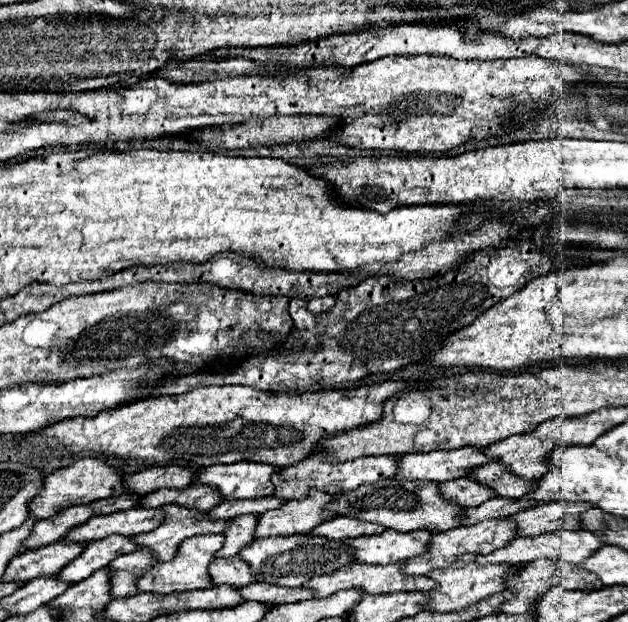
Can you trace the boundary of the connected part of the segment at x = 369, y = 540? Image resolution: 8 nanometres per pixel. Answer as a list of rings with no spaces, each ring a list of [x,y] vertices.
[[[384,530],[378,536],[360,536],[348,540],[348,544],[354,548],[354,556],[358,562],[394,564],[426,552],[430,538],[432,534],[428,530],[414,530],[414,532]]]

